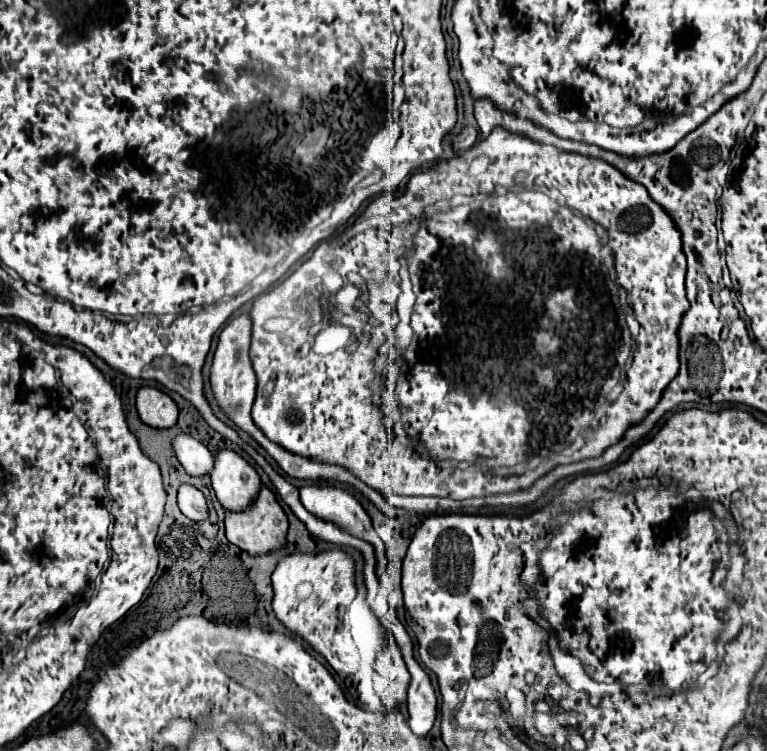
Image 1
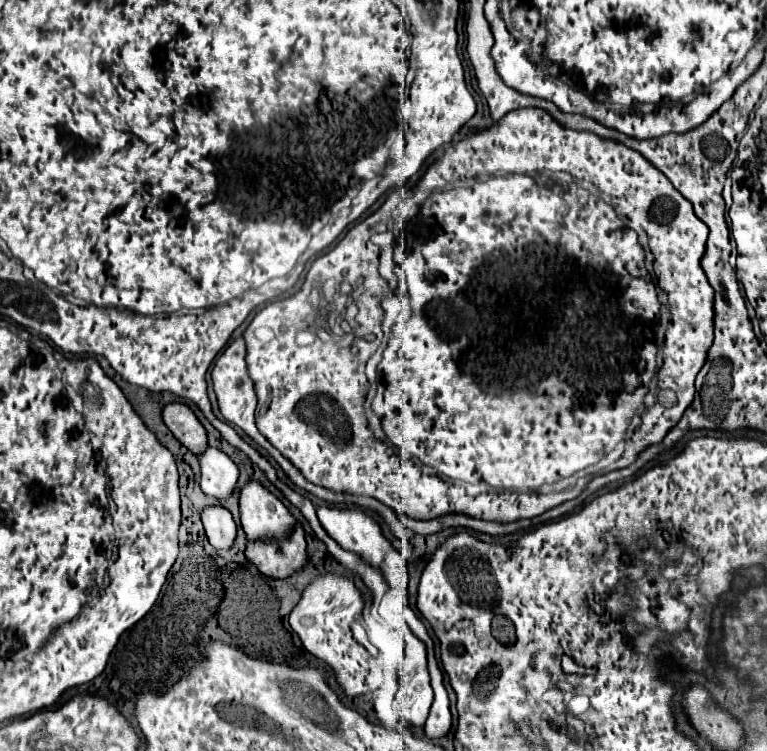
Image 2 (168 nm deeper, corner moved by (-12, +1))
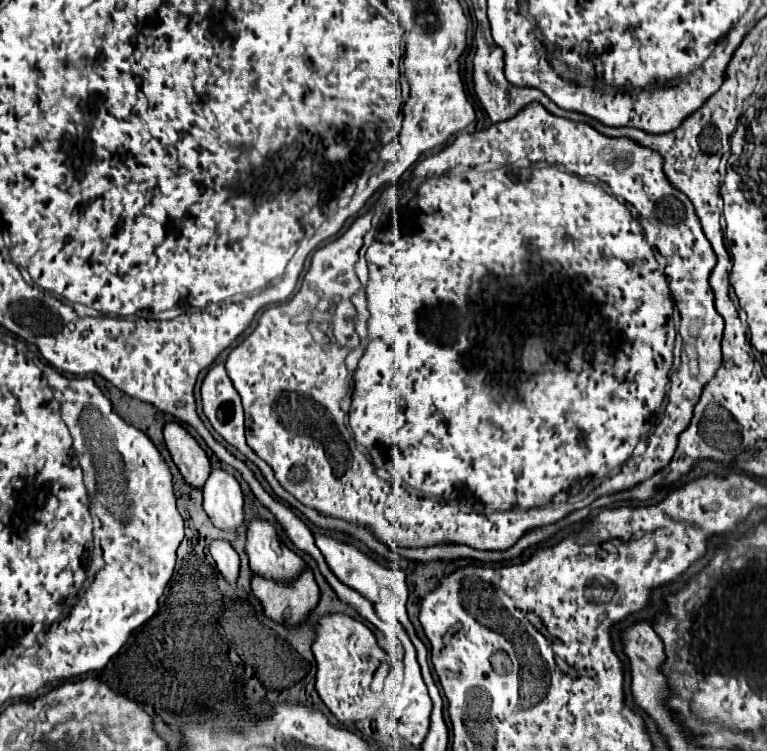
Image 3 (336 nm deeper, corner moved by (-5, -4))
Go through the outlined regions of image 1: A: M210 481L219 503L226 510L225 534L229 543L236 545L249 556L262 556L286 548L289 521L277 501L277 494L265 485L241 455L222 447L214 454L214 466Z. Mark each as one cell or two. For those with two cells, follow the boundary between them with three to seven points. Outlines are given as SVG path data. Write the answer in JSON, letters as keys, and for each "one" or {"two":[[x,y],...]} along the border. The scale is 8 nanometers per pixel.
{"A":{"two":[[262,485],[256,498],[244,510],[240,512],[226,511]]}}

